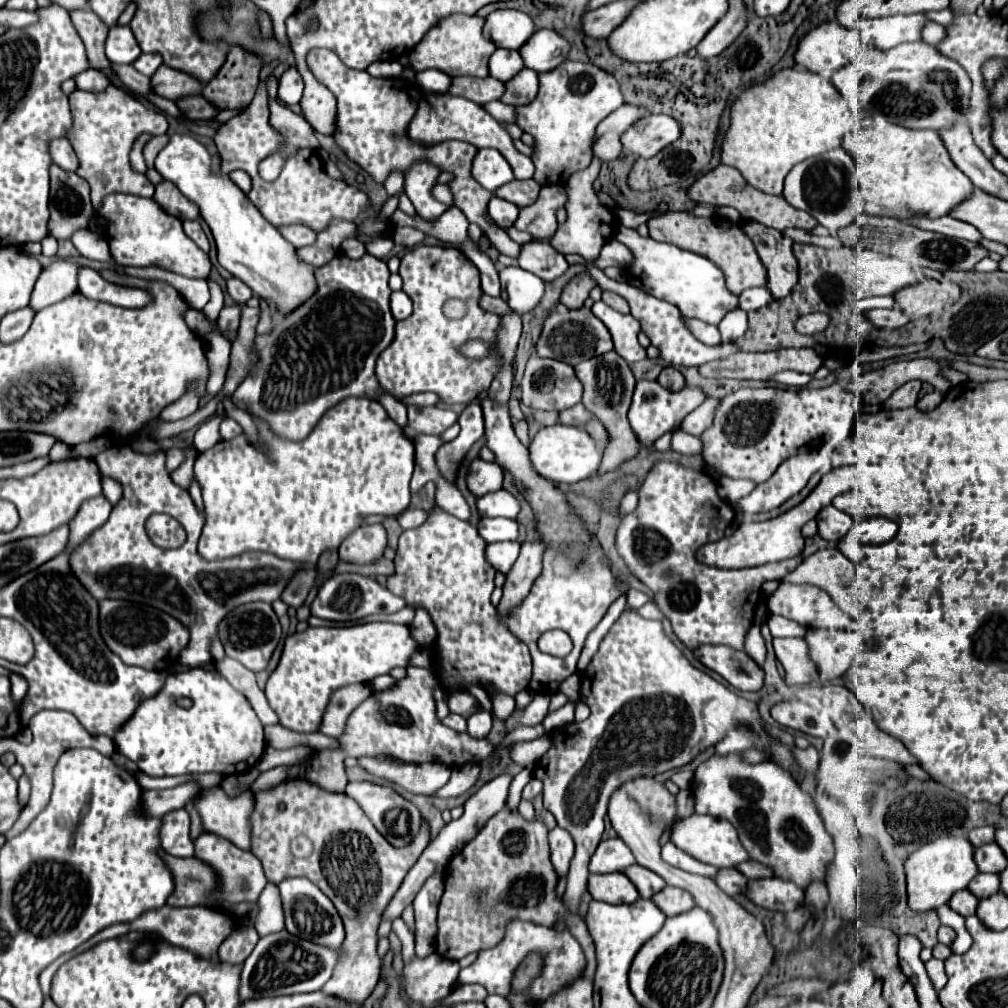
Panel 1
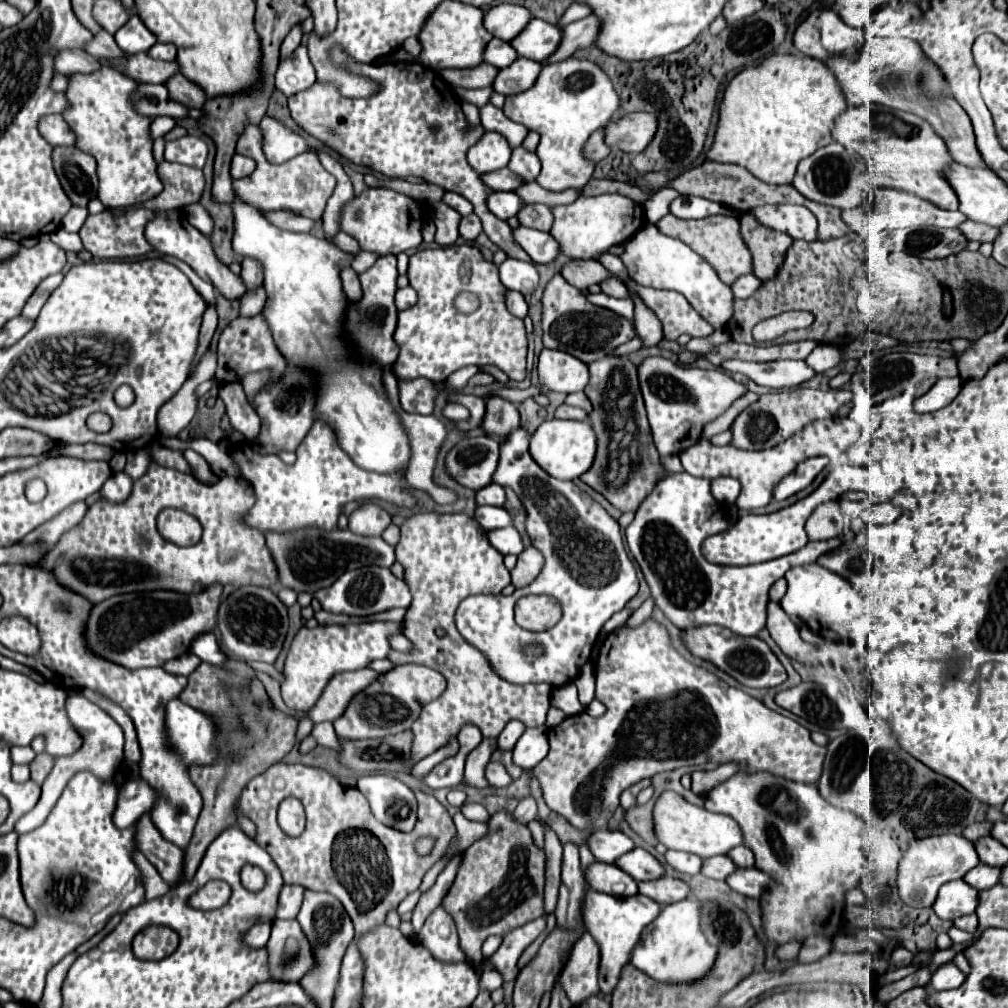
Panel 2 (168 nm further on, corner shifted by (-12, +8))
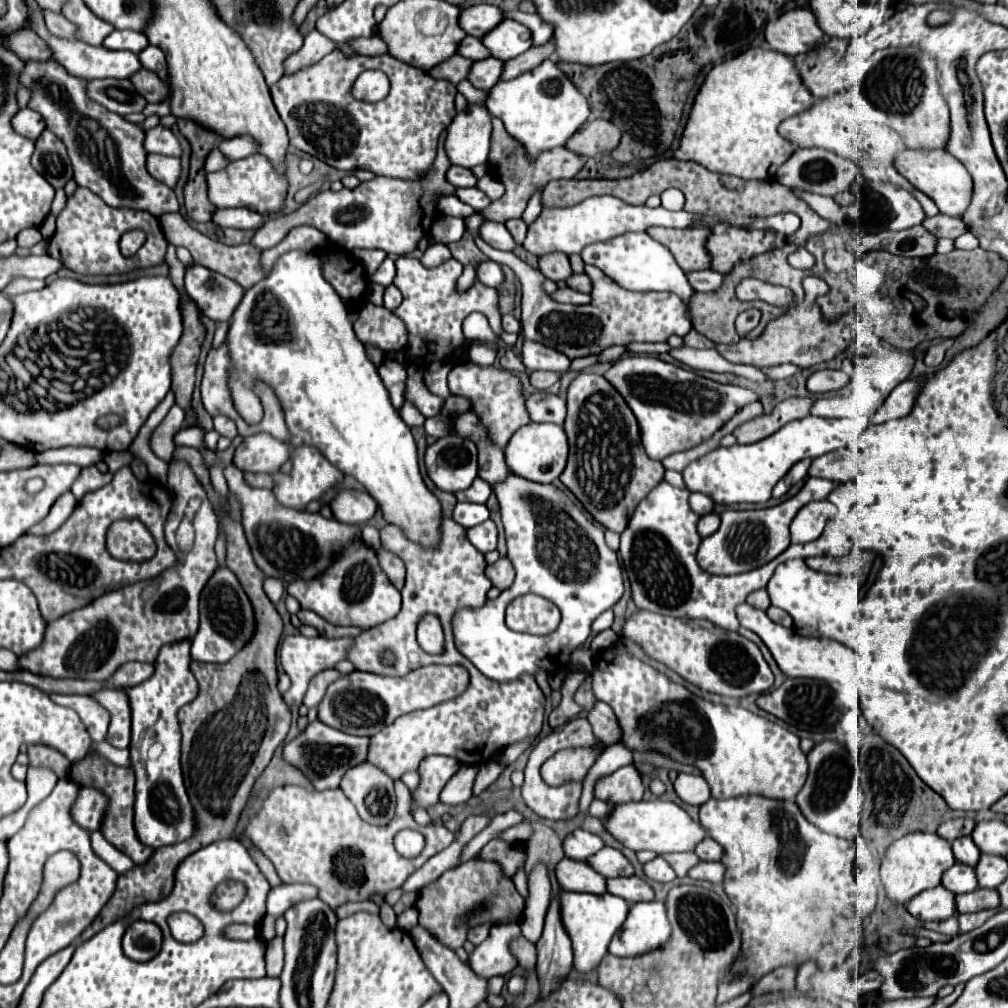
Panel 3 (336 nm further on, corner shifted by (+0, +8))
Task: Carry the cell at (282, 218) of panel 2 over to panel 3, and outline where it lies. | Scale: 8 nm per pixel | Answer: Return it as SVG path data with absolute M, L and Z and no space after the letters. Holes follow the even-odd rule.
M217 208L215 214L211 216L211 220L219 228L249 230L249 228L259 228L265 218L247 208Z

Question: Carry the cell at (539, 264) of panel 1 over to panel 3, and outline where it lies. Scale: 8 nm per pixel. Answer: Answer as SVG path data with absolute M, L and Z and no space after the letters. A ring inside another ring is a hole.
M485 220L477 232L487 244L491 244L493 248L497 250L513 250L515 248L515 242L511 238L511 234L507 232L505 224L499 224L499 222L491 222L491 220Z

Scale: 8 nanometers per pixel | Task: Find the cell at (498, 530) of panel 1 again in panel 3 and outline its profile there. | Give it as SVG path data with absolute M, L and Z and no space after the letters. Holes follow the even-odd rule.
M459 502L453 510L453 520L461 524L463 528L477 526L489 518L489 510L485 504L473 504L473 502Z

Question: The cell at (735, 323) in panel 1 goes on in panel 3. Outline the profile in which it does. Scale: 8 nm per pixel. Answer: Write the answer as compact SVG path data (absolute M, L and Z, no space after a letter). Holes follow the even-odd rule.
M627 344L627 352L633 354L661 354L669 352L669 344Z

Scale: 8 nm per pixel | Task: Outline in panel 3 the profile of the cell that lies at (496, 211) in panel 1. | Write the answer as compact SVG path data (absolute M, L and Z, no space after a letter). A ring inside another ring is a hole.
M457 188L457 190L455 190L455 196L457 196L461 202L473 206L477 212L481 212L483 208L487 208L487 206L491 204L491 200L489 200L481 190L477 190L477 188Z

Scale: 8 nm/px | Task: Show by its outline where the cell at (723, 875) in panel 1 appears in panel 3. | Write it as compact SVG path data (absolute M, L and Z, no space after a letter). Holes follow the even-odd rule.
M675 852L675 854L665 854L663 858L671 864L671 868L675 870L675 874L677 874L679 878L687 876L687 870L699 862L699 858L697 858L695 854L691 854L691 852Z

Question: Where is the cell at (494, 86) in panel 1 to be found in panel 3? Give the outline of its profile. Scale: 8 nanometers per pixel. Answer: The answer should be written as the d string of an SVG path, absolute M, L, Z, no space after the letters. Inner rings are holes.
M455 54L455 56L447 58L447 62L441 62L439 66L431 68L429 74L431 74L433 78L443 78L443 80L449 80L449 82L457 84L457 82L461 82L461 80L467 78L467 72L469 72L471 64L473 64L471 60Z

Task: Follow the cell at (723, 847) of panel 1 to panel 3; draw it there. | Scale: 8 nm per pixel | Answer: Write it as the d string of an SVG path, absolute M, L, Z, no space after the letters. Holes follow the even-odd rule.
M663 798L617 804L603 818L603 826L615 840L619 840L625 848L633 852L639 852L639 850L653 850L657 854L691 852L703 838L707 838L707 832L699 822L693 822L683 808Z

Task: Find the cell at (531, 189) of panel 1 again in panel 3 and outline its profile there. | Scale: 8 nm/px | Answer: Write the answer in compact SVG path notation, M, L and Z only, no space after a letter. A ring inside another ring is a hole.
M451 166L451 168L447 170L447 182L451 182L455 188L459 188L459 186L469 188L469 186L475 186L475 184L477 184L477 178L475 178L473 172L467 170L467 168Z

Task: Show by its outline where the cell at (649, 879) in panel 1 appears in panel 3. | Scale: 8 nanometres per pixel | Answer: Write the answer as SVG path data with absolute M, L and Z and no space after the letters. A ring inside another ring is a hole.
M605 846L603 850L599 850L599 854L587 858L587 862L591 862L591 866L595 866L595 870L599 870L599 874L603 874L605 878L633 876L631 862L615 848Z

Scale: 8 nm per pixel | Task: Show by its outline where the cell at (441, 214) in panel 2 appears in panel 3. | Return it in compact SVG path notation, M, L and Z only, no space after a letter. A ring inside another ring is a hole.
M433 244L425 250L425 254L419 258L419 262L423 262L423 266L439 266L443 262L447 262L451 258L451 252L445 244Z

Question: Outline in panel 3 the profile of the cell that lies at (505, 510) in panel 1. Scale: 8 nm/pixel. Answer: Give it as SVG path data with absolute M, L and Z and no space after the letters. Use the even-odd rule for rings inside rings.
M475 478L475 482L473 482L467 490L457 492L455 498L457 498L459 502L477 502L477 504L485 504L487 498L489 498L489 494L491 494L491 486L489 486L485 480Z

